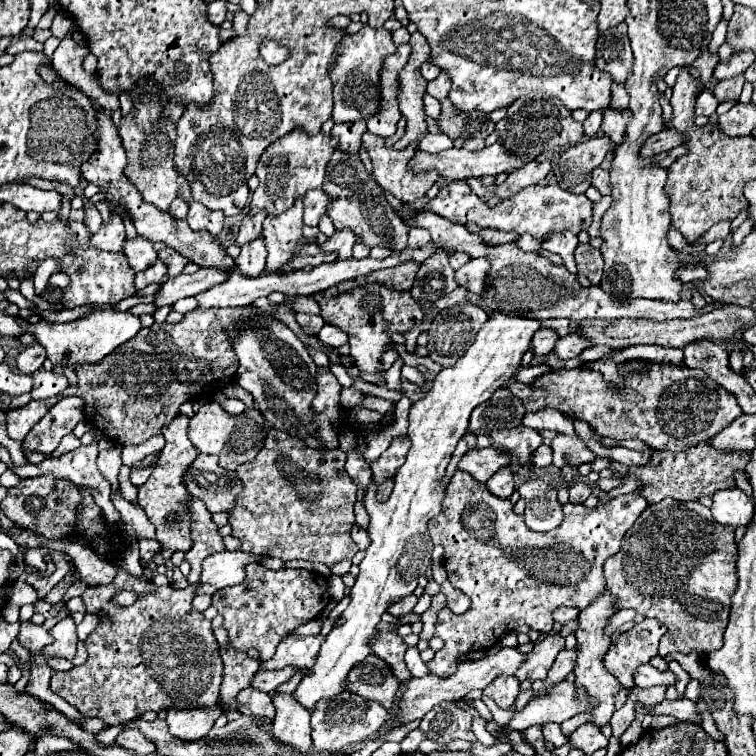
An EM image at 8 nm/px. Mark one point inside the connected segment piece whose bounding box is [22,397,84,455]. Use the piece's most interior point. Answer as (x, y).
(60, 421)

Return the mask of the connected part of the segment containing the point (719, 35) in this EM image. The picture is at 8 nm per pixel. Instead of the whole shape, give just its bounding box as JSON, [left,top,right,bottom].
[708,20,728,52]

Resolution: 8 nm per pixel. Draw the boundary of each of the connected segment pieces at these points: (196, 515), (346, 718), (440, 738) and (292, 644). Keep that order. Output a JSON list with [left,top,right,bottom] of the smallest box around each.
[[186,499,224,583],[312,691,390,753],[420,701,476,747],[260,635,324,671]]

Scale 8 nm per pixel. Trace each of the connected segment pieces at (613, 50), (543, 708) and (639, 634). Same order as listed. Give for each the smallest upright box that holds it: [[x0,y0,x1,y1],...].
[[596,23,632,83],[508,681,586,731],[604,619,666,689]]

